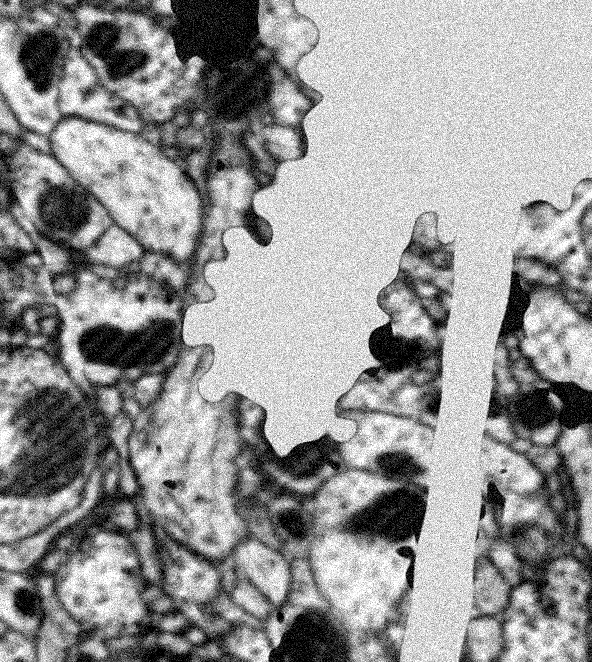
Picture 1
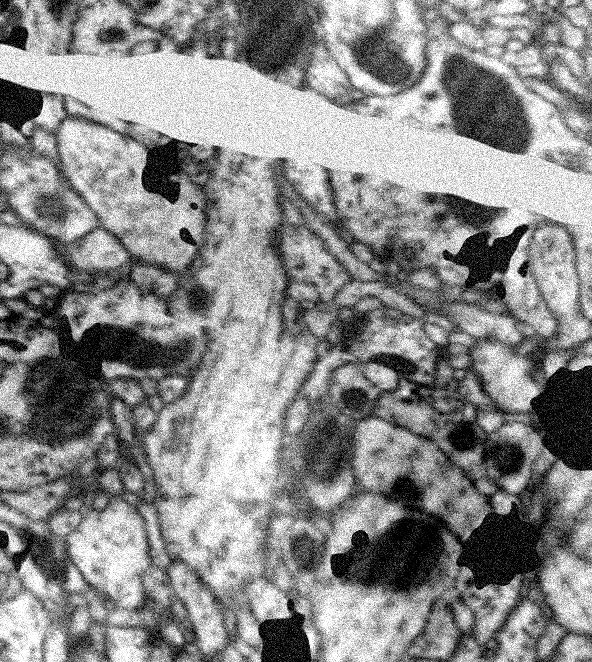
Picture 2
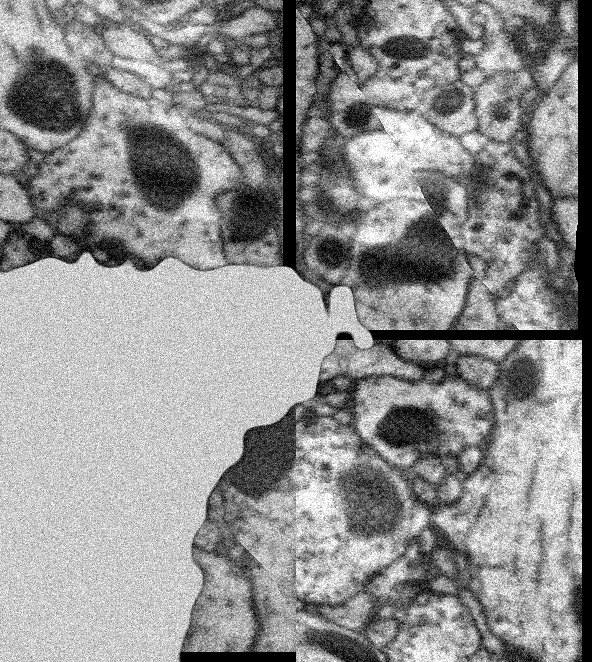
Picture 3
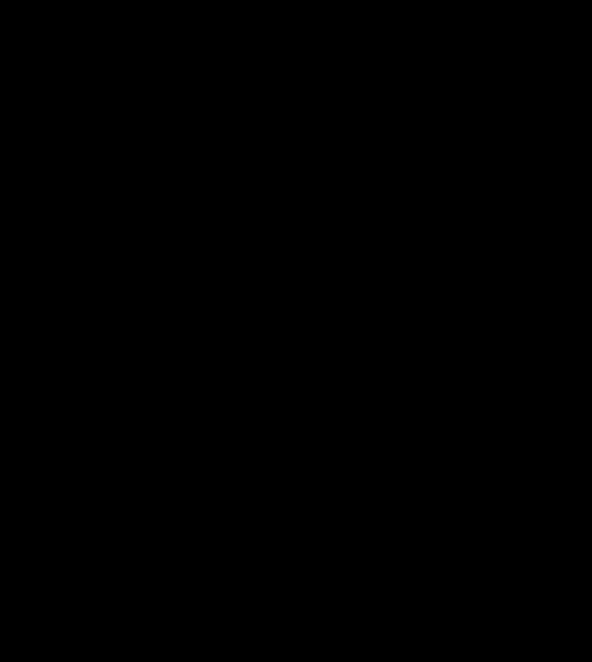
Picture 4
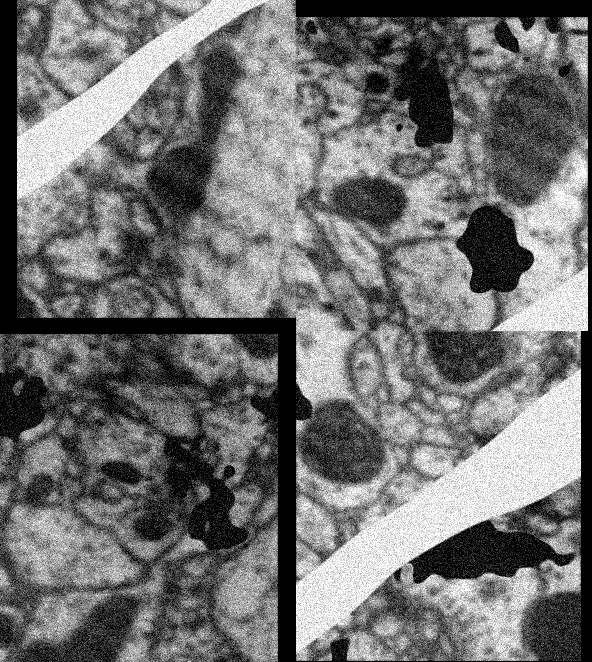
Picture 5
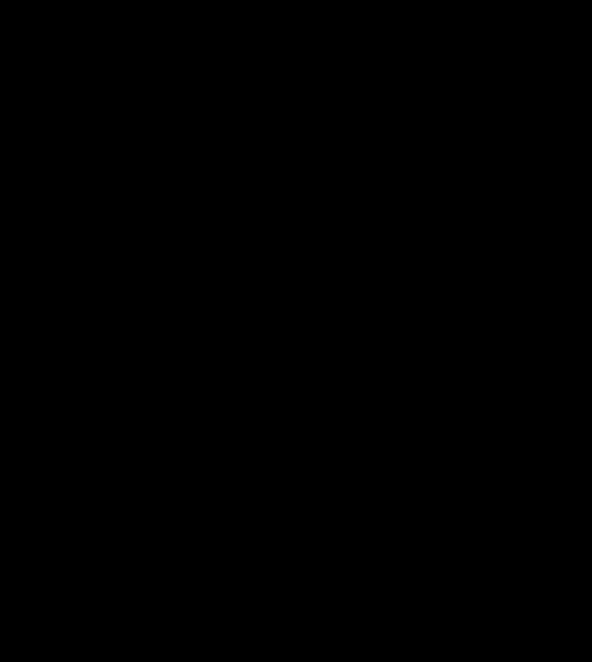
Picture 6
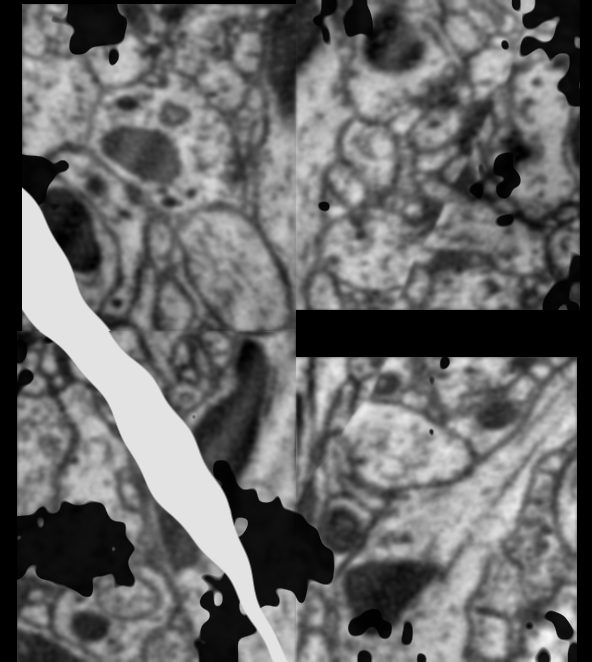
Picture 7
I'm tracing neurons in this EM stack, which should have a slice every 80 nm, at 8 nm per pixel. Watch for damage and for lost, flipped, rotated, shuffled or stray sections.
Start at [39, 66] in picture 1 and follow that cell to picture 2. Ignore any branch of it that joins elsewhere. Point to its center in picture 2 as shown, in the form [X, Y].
[46, 15]

